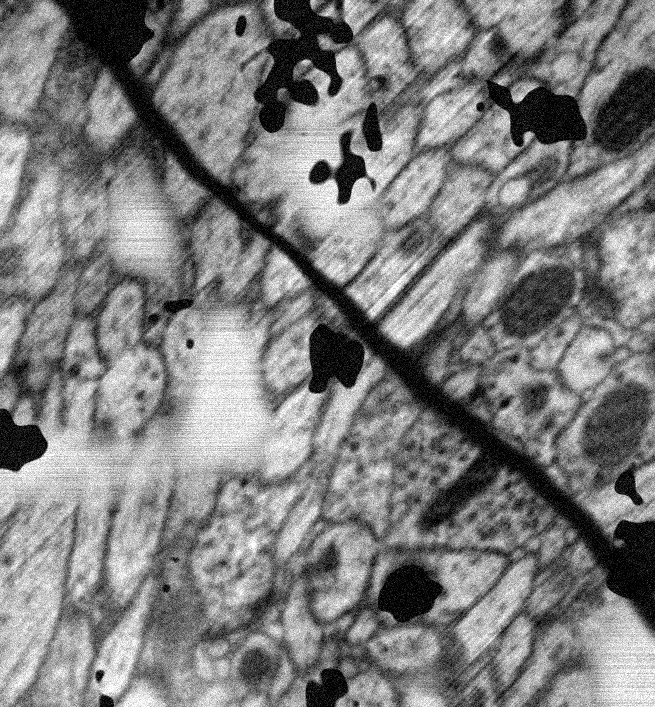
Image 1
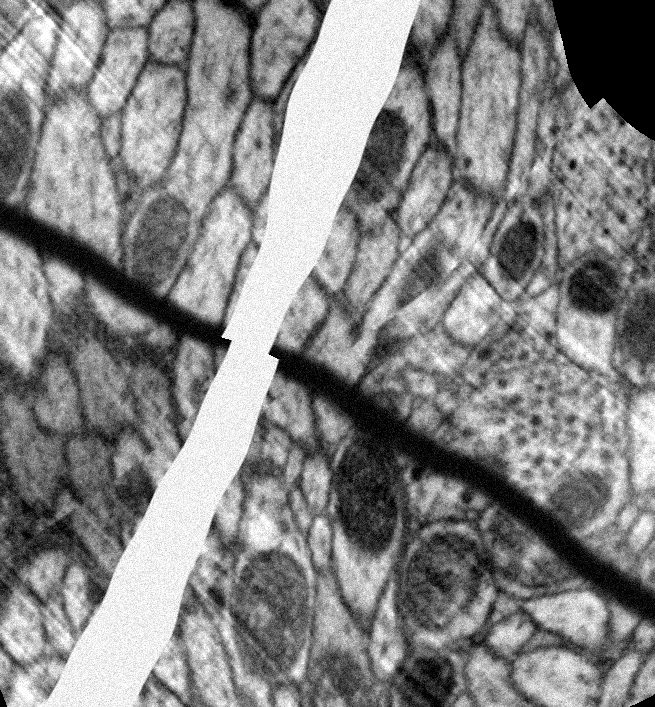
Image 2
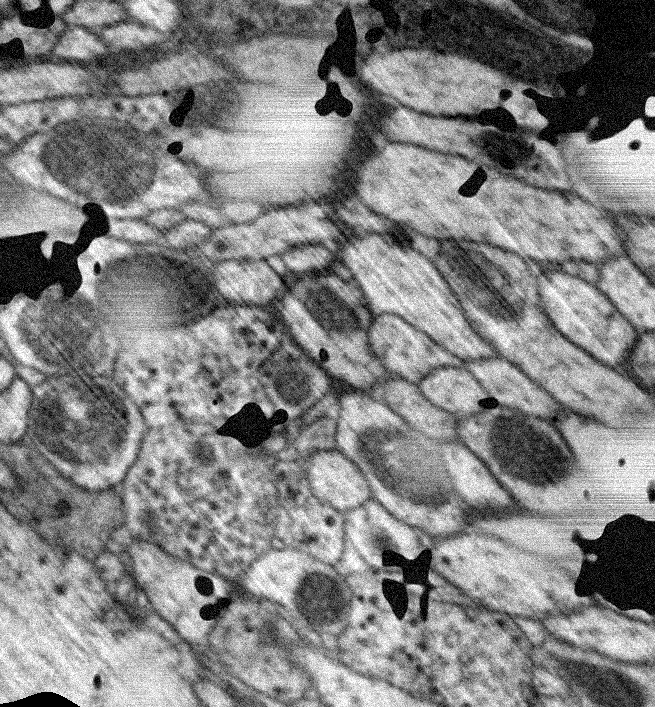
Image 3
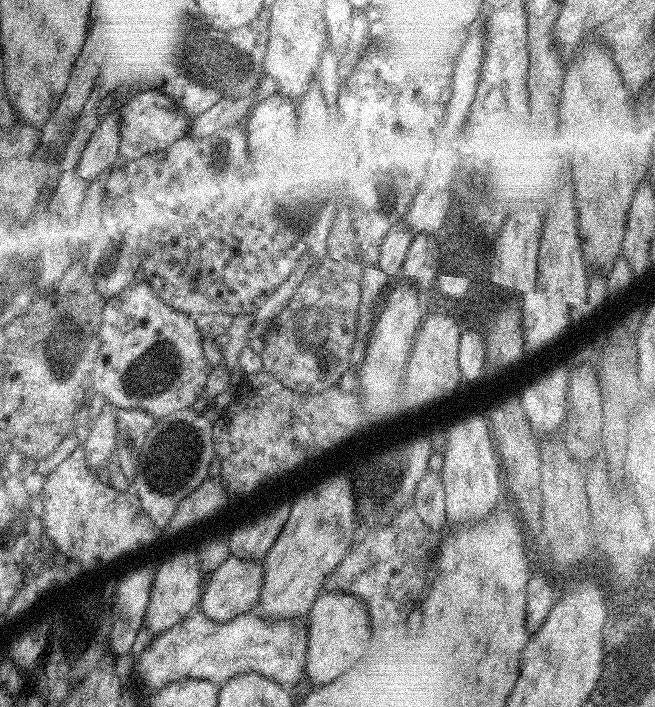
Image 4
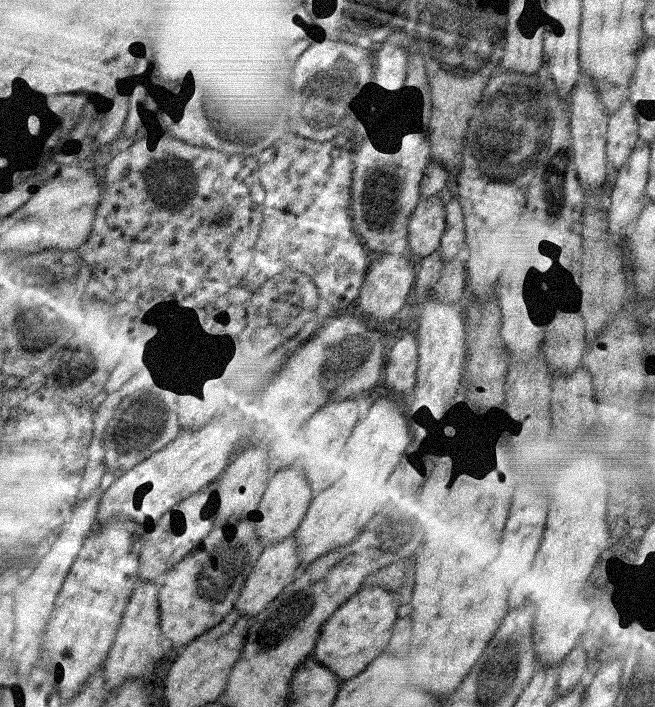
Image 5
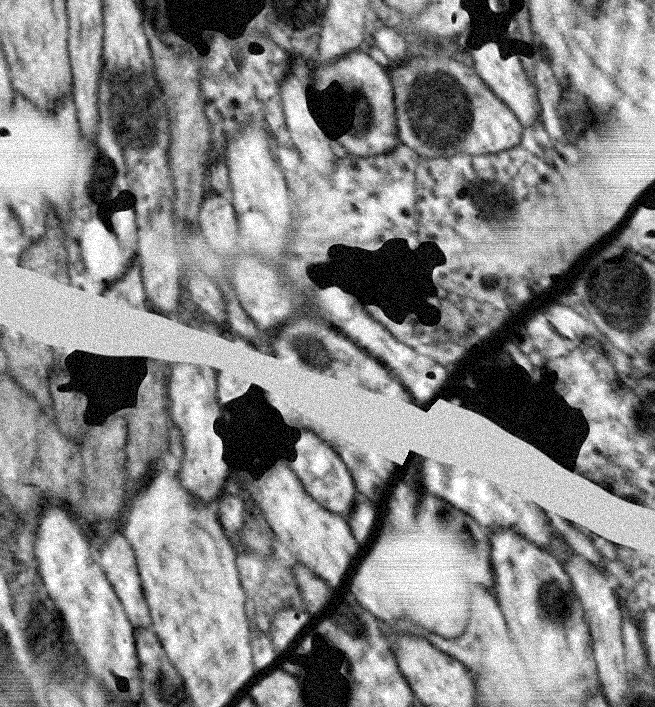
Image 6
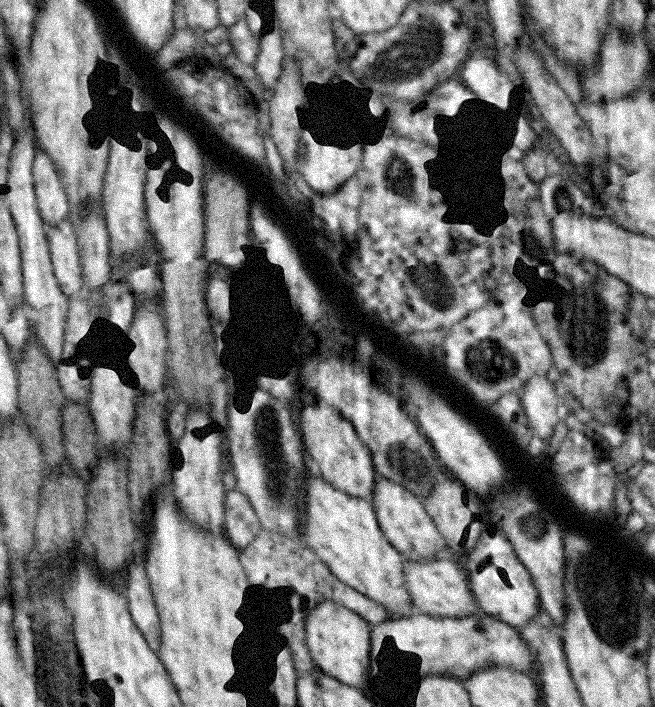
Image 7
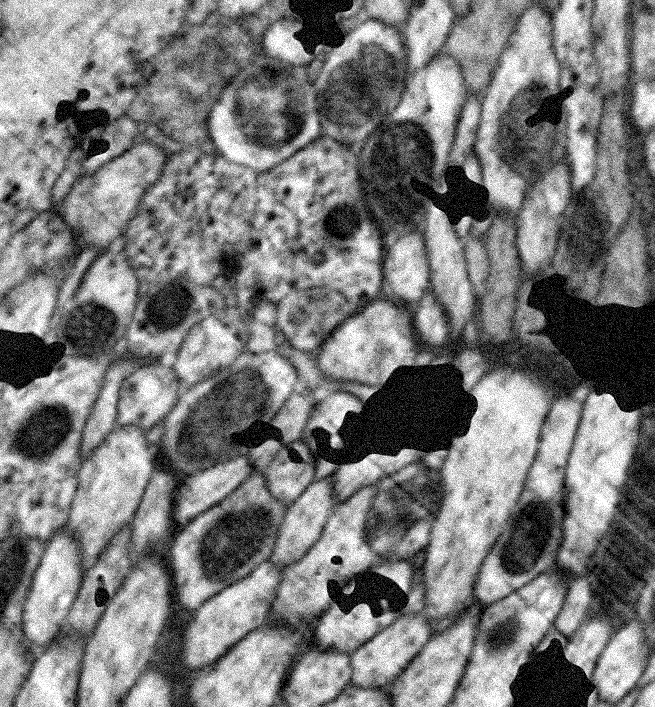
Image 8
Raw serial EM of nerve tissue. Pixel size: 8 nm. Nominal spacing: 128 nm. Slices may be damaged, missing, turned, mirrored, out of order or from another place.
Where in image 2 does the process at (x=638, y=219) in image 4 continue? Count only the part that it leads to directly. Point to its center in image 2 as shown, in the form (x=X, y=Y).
(x=169, y=666)

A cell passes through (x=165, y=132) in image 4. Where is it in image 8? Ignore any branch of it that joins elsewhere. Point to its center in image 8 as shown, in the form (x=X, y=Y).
(x=268, y=112)

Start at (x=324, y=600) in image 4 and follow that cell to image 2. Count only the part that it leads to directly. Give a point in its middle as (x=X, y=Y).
(x=150, y=121)

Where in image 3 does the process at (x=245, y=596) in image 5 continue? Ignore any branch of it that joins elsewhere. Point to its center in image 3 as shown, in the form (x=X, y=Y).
(x=506, y=385)

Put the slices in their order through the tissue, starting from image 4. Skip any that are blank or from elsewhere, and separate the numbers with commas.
4, 7, 1, 6, 5, 2, 3, 8

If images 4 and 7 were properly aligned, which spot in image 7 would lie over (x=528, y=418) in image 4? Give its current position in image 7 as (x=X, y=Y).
(x=133, y=463)

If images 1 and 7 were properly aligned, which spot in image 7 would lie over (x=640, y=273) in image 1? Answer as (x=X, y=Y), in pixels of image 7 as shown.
(x=579, y=486)

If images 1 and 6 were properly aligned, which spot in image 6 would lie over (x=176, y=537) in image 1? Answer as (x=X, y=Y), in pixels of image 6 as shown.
(x=172, y=99)

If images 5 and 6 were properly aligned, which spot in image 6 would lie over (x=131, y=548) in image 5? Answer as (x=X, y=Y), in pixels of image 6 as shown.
(x=491, y=539)

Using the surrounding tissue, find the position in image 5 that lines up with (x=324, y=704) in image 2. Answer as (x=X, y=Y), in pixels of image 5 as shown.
(x=484, y=22)

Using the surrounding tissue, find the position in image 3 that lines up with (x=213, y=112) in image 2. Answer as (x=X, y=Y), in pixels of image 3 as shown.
(x=579, y=385)

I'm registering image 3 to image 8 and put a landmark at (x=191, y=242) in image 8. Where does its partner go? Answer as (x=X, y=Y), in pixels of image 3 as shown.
(x=221, y=494)

